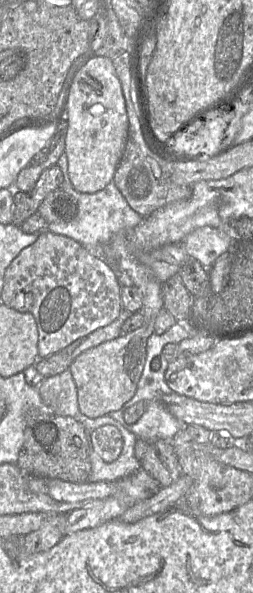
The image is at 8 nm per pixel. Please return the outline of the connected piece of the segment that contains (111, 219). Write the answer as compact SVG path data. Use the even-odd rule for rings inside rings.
M65 152L60 156L57 165L64 176L61 189L76 200L78 211L75 218L71 221L48 223L46 230L58 235L67 236L85 248L95 248L98 245L108 242L113 235L120 231L132 230L142 221L143 218L131 208L113 181L96 193L81 193L74 189L71 184L68 174L68 160Z

